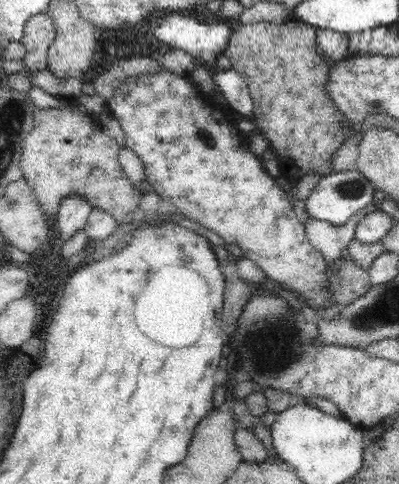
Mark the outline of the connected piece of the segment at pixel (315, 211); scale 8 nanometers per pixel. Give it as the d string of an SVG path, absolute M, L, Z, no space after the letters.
M356 170L328 173L306 195L303 201L304 207L310 219L325 221L334 227L342 227L359 209L372 208L372 194L375 190Z

